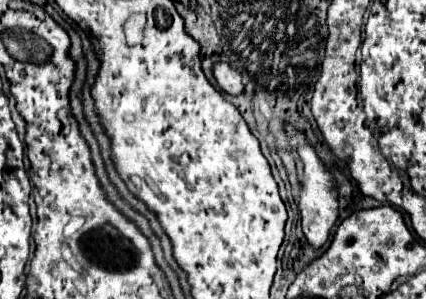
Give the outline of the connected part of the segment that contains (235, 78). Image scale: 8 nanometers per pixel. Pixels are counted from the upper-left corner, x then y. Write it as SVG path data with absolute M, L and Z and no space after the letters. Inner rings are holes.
M215 64L213 68L213 74L217 78L217 84L219 88L225 92L225 94L231 94L231 96L241 96L243 94L243 82L241 82L241 74L231 68L229 64Z

